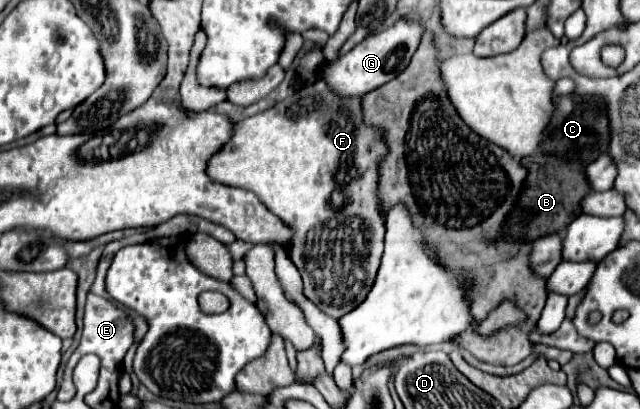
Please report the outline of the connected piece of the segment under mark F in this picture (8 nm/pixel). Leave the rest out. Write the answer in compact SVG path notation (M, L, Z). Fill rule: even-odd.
M315 82L299 88L291 98L285 98L273 108L235 122L231 140L209 158L207 172L213 182L257 194L257 198L293 230L291 240L283 244L283 248L303 276L307 298L317 302L325 314L339 318L365 298L381 262L385 220L379 212L375 188L377 164L383 154L383 134L363 126L359 98L341 100L329 92L325 82Z

